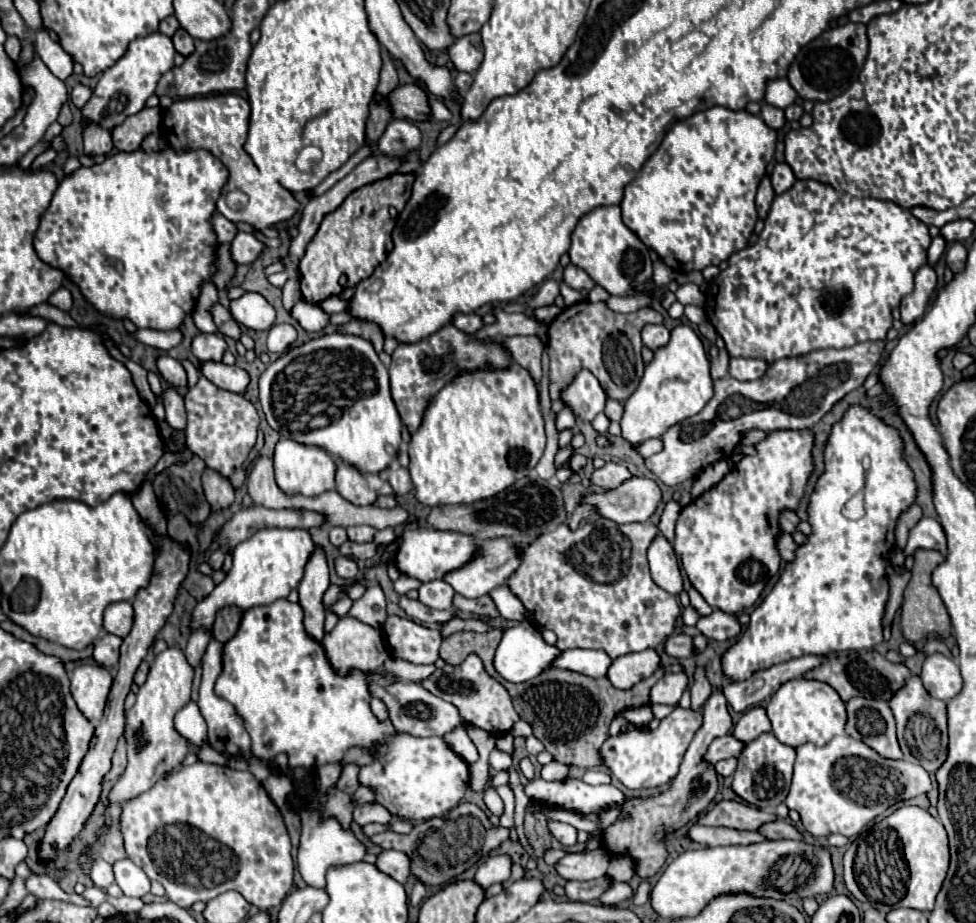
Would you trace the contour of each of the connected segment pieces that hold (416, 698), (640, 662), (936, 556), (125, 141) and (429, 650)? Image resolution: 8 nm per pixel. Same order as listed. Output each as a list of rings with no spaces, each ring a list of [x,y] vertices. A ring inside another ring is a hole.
[[[369,673],[367,687],[369,687],[371,697],[377,697],[385,703],[385,707],[389,711],[389,721],[393,723],[395,733],[407,733],[407,735],[413,735],[413,737],[435,737],[435,735],[441,737],[449,729],[463,725],[457,709],[451,703],[431,695],[419,683],[413,683],[413,681],[403,683],[403,681],[389,677],[385,673]]]
[[[645,649],[641,653],[627,653],[613,659],[607,679],[617,689],[631,689],[641,679],[649,677],[659,667],[659,657],[653,649]]]
[[[917,549],[913,553],[913,569],[911,569],[911,581],[905,589],[905,601],[903,601],[903,607],[901,607],[901,631],[903,631],[903,637],[909,641],[909,643],[915,643],[915,641],[921,641],[923,637],[927,635],[937,635],[939,637],[947,637],[951,633],[951,621],[949,621],[949,615],[947,615],[947,609],[939,597],[939,591],[933,587],[931,583],[931,571],[935,569],[935,565],[939,565],[943,561],[941,553],[939,551],[927,551],[927,549]]]
[[[145,107],[141,113],[129,115],[121,125],[111,129],[113,145],[119,151],[133,151],[141,147],[145,135],[155,133],[161,125],[161,109]]]
[[[387,617],[383,633],[393,657],[415,665],[431,665],[439,659],[439,645],[443,639],[437,629],[427,629],[401,617]]]

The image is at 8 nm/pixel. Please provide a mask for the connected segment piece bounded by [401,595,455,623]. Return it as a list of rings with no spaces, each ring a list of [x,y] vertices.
[[[405,595],[401,597],[401,607],[405,609],[405,613],[417,621],[423,621],[423,623],[447,623],[455,617],[455,609],[451,611],[437,611],[437,609],[431,609],[427,605],[423,605],[421,601],[411,601],[407,599]]]

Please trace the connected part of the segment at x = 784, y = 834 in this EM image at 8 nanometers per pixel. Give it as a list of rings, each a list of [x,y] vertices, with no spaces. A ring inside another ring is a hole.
[[[775,819],[775,821],[763,823],[757,831],[761,835],[765,835],[767,839],[803,839],[801,833],[793,825],[783,821],[783,819]]]

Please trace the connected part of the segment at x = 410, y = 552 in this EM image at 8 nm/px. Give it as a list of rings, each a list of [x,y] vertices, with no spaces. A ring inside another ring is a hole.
[[[423,525],[423,527],[411,529],[403,535],[403,541],[395,555],[395,565],[401,573],[405,573],[409,577],[415,577],[419,581],[431,581],[431,579],[441,579],[443,575],[465,567],[477,555],[479,555],[479,547],[471,535],[429,529],[427,525]]]

